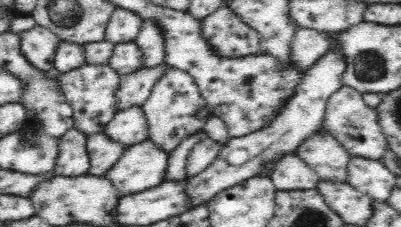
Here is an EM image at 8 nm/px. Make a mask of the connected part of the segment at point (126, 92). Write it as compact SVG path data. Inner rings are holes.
M162 63L156 67L140 68L139 71L121 75L118 90L114 93L117 110L141 107L161 79L166 67L169 65Z

